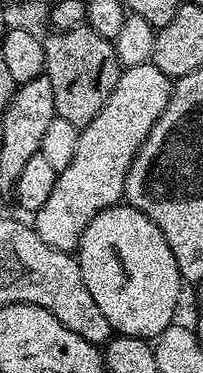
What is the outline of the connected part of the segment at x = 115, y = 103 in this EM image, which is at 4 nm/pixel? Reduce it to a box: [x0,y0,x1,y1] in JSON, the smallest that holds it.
[34,64,173,253]

